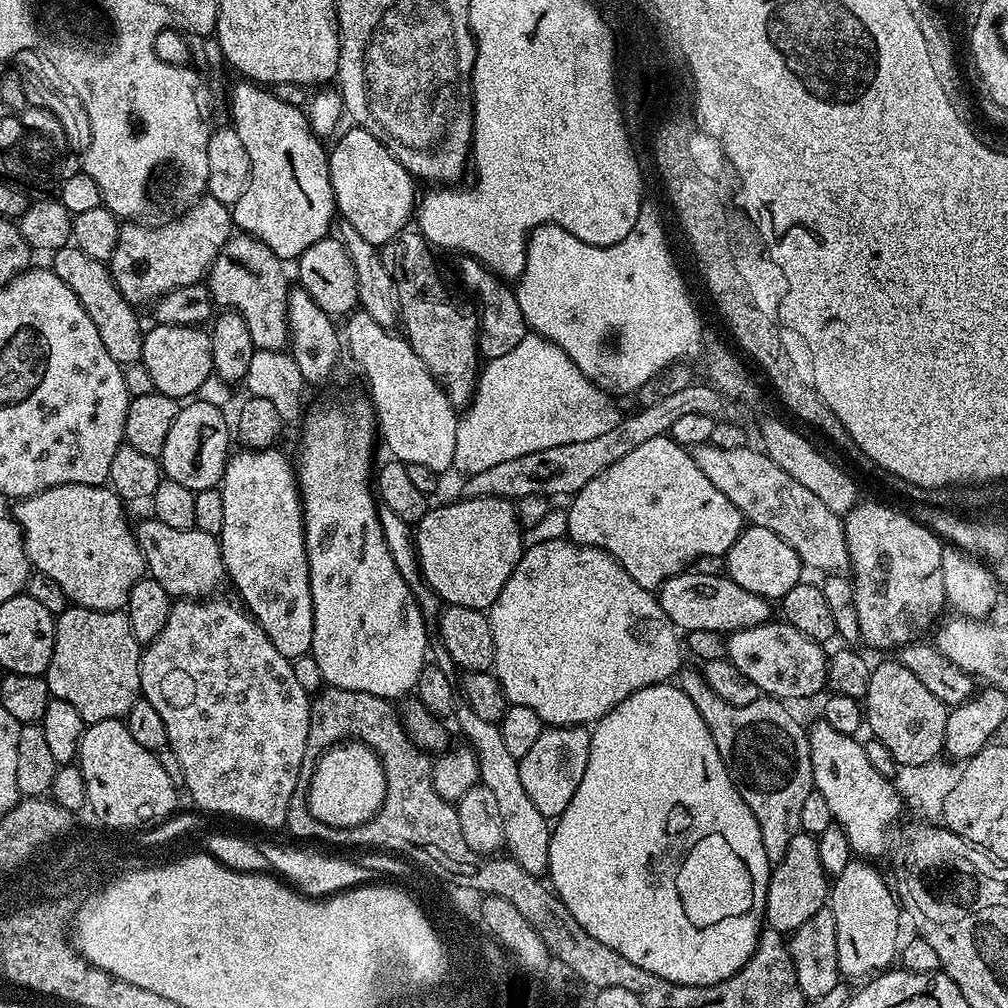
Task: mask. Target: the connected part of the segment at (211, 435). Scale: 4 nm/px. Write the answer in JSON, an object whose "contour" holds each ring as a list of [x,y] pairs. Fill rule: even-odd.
{"contour":[[[193,399],[181,407],[178,418],[174,418],[174,426],[170,426],[170,434],[166,434],[166,446],[162,446],[162,454],[158,458],[167,479],[179,482],[195,493],[215,488],[223,481],[230,455],[229,417],[227,420],[220,413],[218,405],[200,399]]]}

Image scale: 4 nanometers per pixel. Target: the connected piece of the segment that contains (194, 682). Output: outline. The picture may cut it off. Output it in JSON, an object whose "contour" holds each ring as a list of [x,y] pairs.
{"contour":[[[180,598],[175,601],[170,610],[170,618],[166,618],[166,626],[162,626],[162,634],[154,638],[140,653],[140,691],[143,699],[158,710],[162,723],[166,725],[168,748],[178,754],[178,762],[182,762],[184,775],[183,787],[188,788],[192,800],[200,808],[208,812],[221,812],[224,816],[237,816],[240,820],[249,820],[252,824],[261,824],[264,828],[283,829],[287,822],[287,804],[290,796],[296,794],[296,783],[300,776],[303,754],[306,751],[307,732],[310,730],[312,706],[310,695],[304,689],[300,676],[295,672],[293,661],[287,660],[278,650],[274,650],[274,642],[262,630],[257,620],[239,603],[231,604],[220,598]]]}

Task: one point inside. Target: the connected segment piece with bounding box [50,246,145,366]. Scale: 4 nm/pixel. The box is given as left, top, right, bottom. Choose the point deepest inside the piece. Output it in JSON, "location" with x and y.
{"location":[90,278]}

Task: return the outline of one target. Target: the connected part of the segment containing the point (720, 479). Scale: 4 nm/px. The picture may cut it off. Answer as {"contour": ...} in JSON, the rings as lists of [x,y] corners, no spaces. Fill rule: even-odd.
{"contour":[[[706,443],[695,445],[690,455],[694,458],[698,470],[702,470],[702,474],[706,474],[706,478],[710,478],[710,482],[714,482],[714,486],[722,490],[722,494],[726,494],[730,502],[734,502],[734,506],[749,525],[757,524],[766,530],[774,530],[774,534],[778,534],[782,542],[790,542],[805,569],[817,568],[821,574],[843,573],[849,567],[843,519],[834,510],[830,510],[830,506],[820,501],[812,491],[806,490],[802,482],[794,482],[794,478],[790,478],[790,474],[786,474],[782,466],[775,464],[767,451],[764,452],[755,452],[752,446],[722,450],[712,443]]]}

